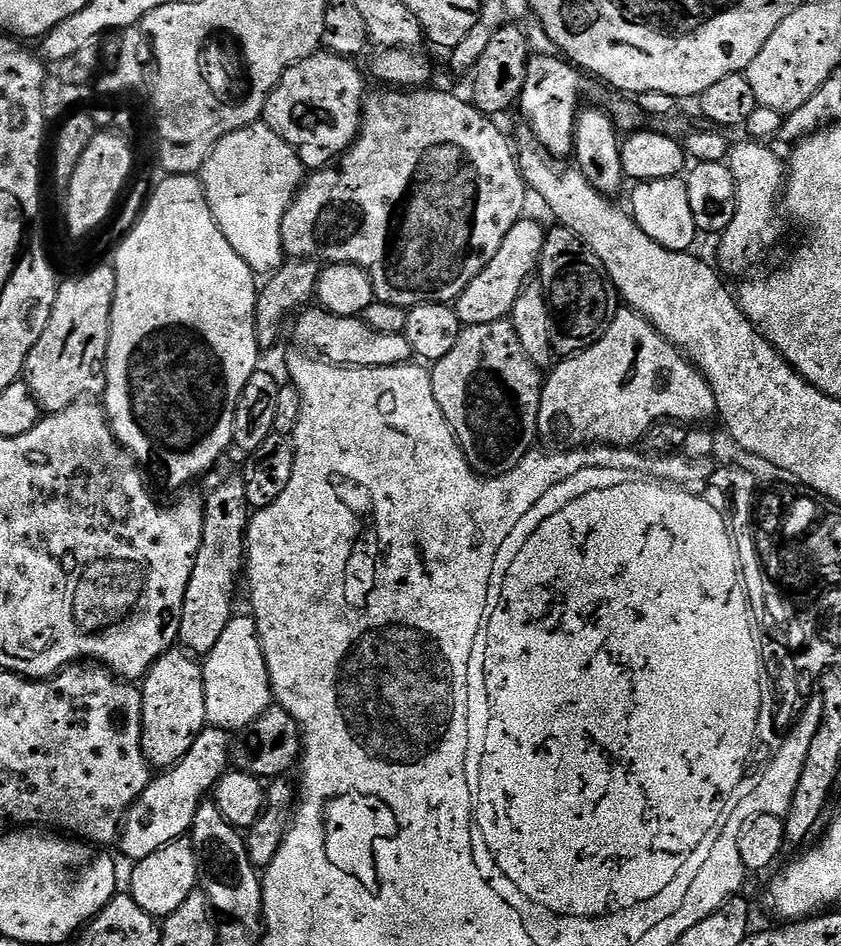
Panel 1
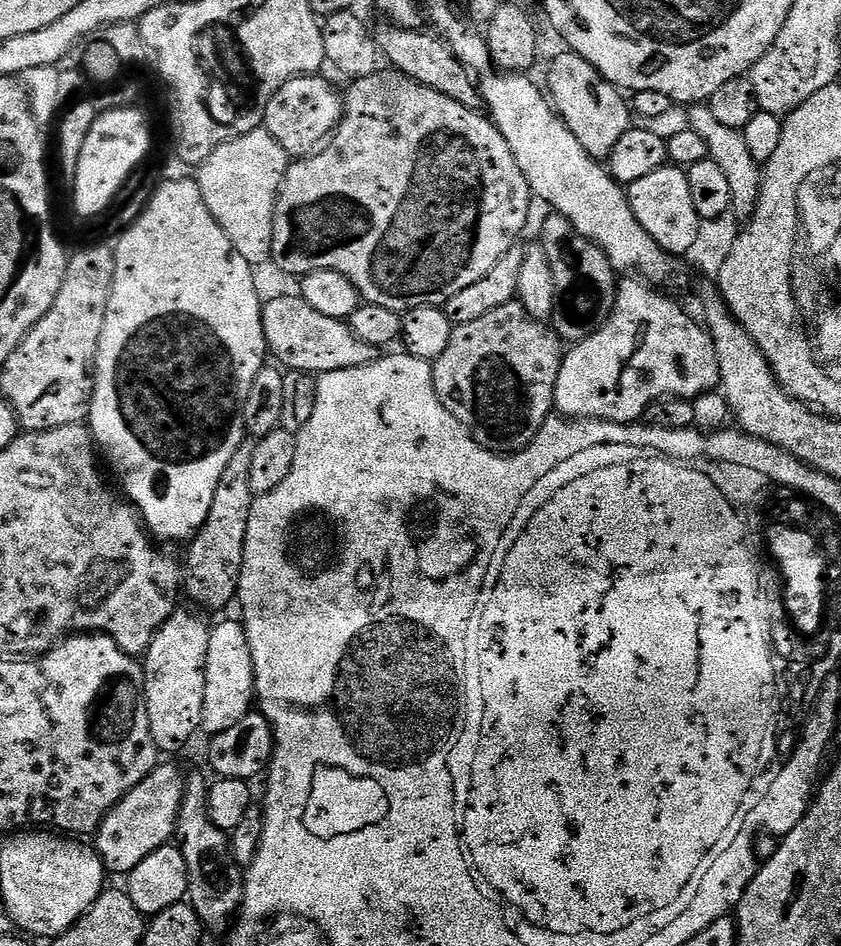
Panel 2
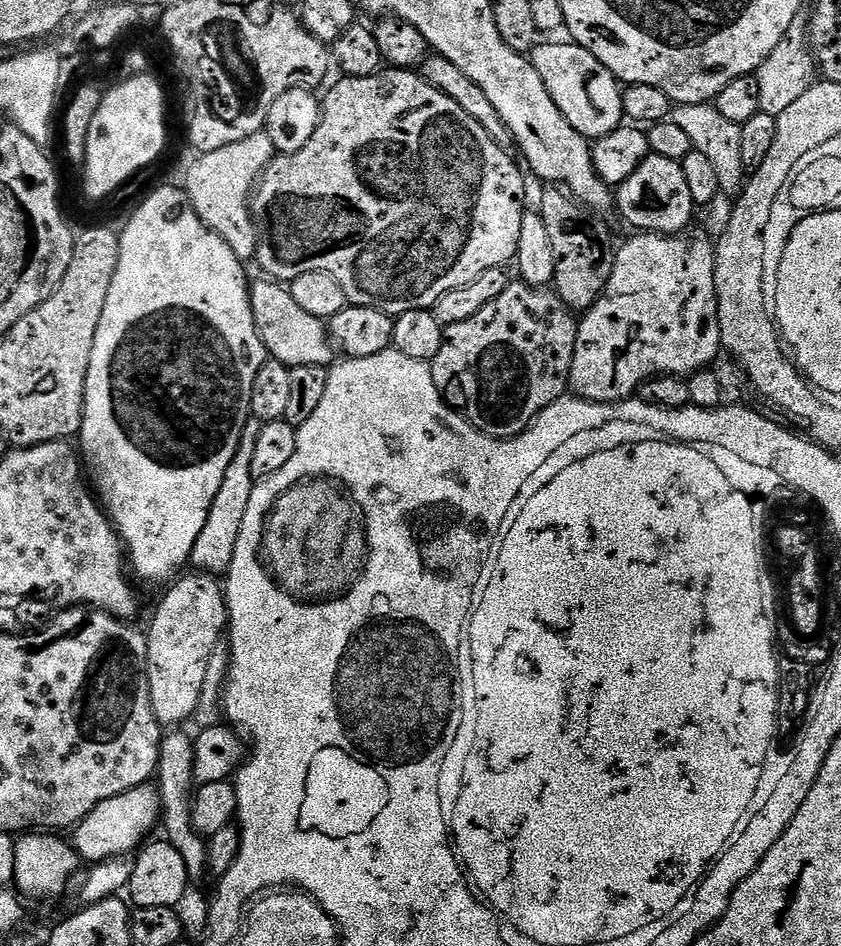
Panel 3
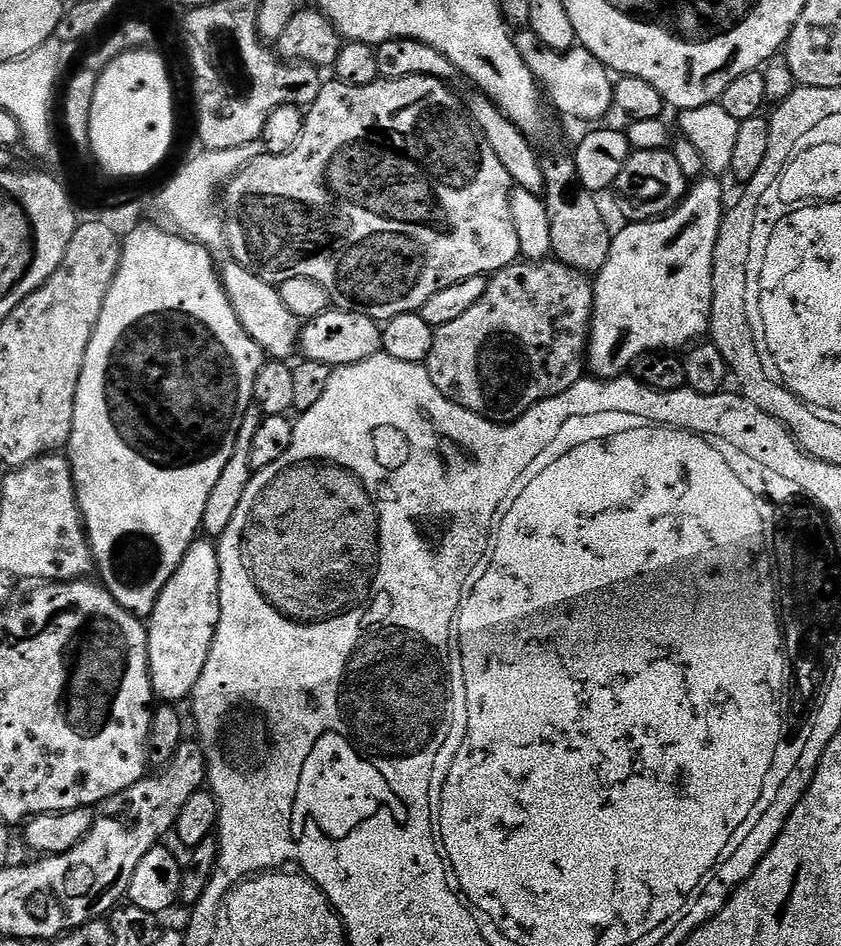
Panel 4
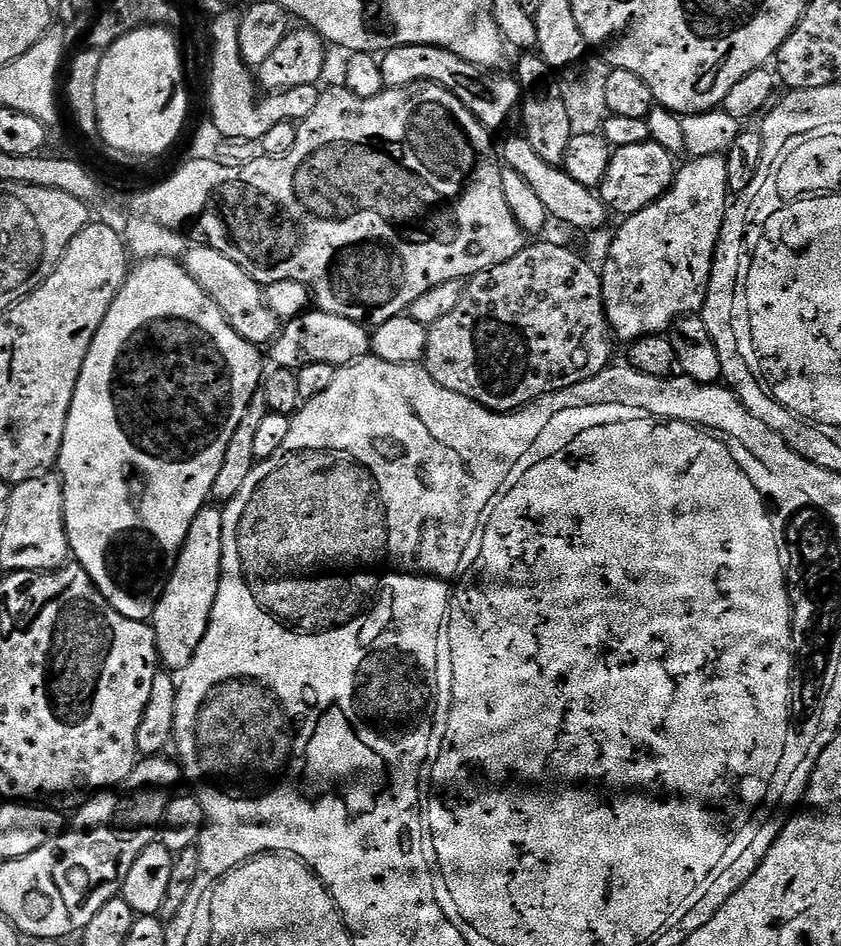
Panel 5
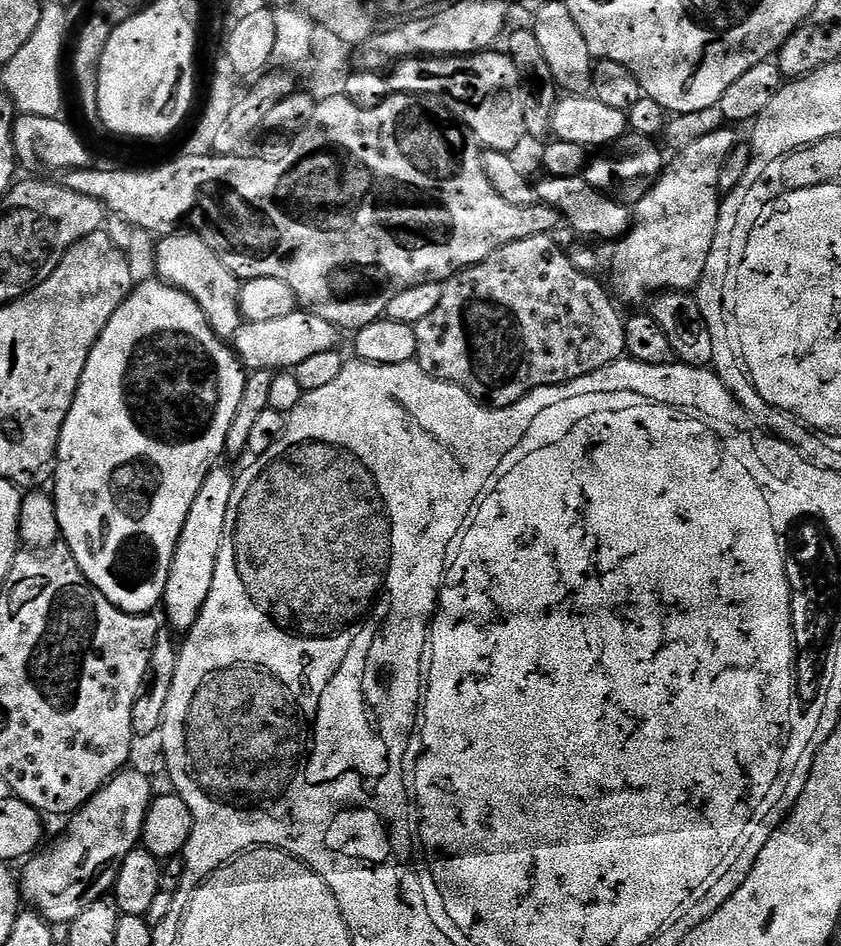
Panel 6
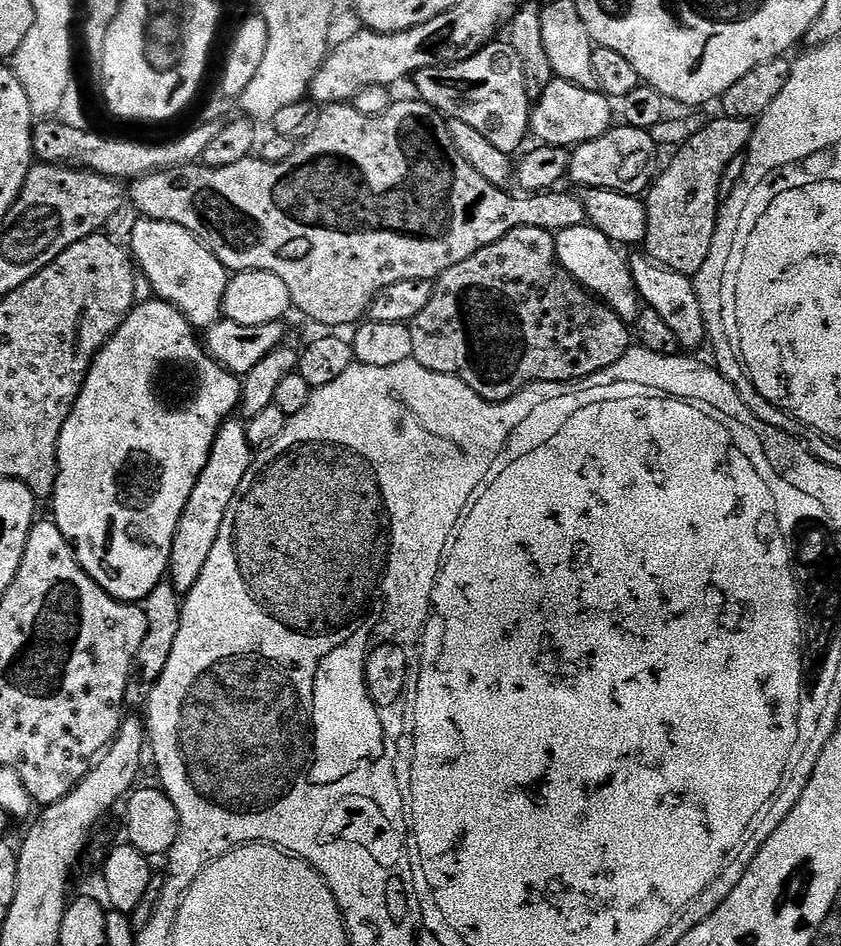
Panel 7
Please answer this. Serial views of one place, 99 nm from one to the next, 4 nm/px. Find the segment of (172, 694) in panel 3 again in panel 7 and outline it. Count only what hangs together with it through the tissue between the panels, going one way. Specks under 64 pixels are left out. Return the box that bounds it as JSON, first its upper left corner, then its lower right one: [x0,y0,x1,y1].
[168,418,254,594]

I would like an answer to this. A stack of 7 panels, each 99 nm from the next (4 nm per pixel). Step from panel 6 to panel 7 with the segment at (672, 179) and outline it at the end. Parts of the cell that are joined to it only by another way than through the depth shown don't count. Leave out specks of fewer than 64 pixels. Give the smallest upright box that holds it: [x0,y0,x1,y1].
[643,115,752,277]

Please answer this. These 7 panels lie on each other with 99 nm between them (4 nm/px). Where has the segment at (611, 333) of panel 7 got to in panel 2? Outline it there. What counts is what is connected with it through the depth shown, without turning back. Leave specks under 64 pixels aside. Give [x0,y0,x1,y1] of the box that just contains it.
[432,299,565,452]

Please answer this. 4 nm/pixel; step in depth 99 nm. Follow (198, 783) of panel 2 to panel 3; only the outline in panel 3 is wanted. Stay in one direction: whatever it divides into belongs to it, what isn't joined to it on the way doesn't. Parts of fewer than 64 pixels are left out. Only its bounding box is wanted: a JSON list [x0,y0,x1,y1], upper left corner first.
[154,730,209,881]

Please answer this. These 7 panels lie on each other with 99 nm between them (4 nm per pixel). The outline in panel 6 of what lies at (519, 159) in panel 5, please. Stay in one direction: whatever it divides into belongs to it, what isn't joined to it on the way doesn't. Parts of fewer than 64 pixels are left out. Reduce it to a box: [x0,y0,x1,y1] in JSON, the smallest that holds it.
[536,175,634,242]

